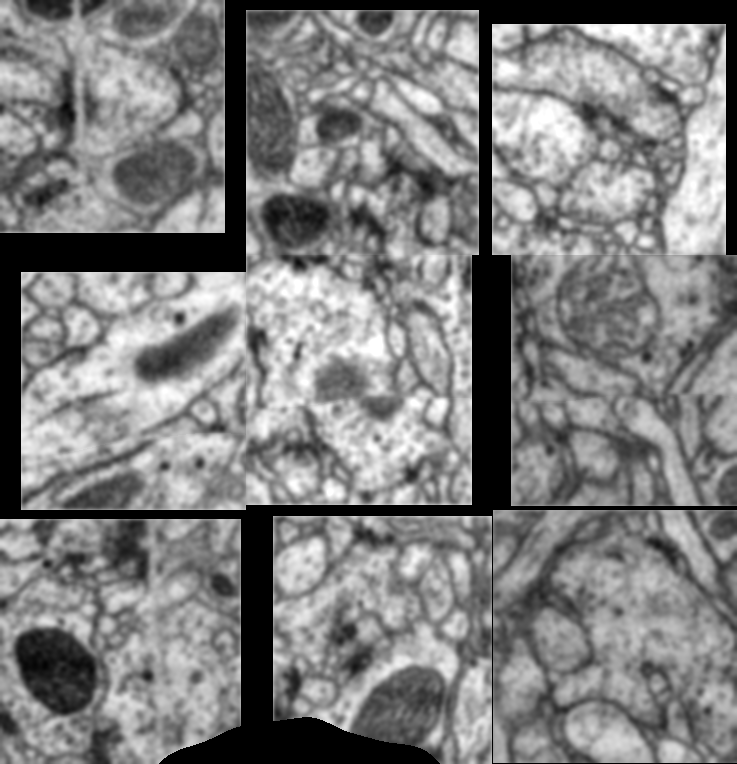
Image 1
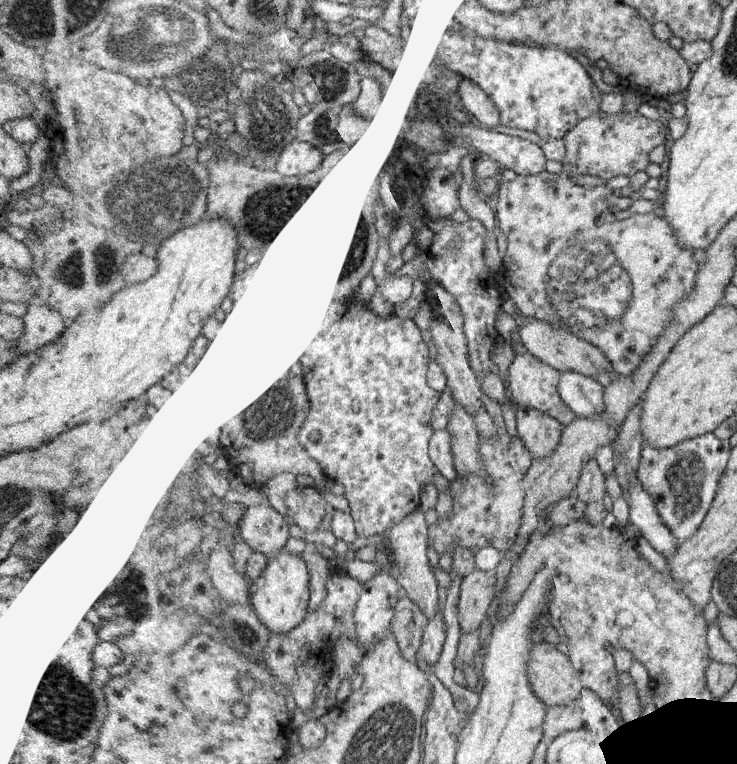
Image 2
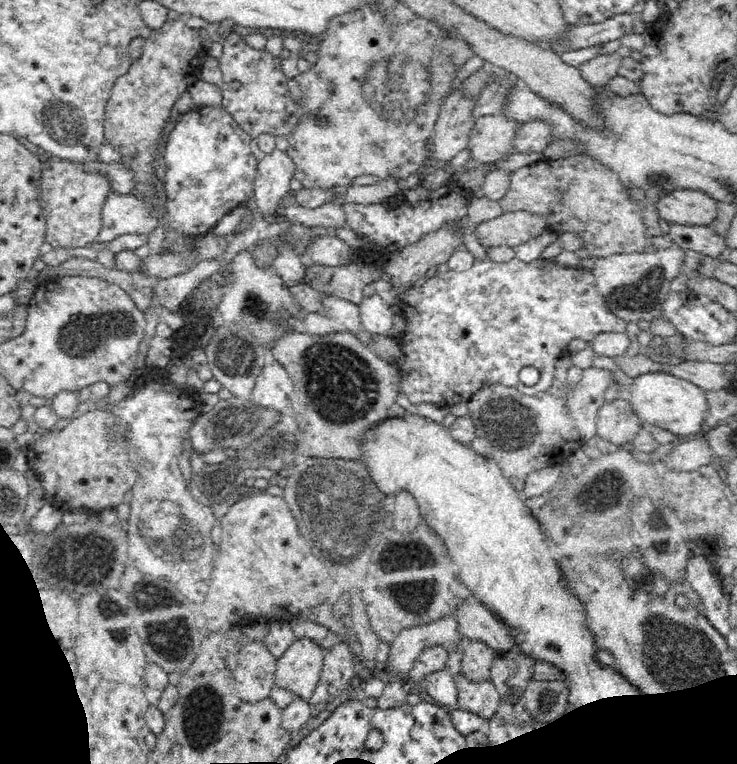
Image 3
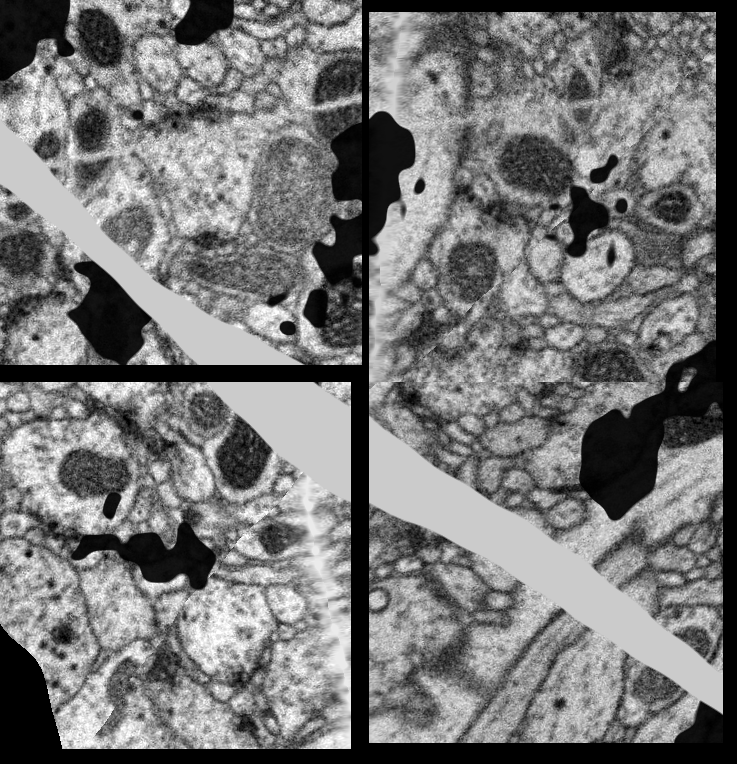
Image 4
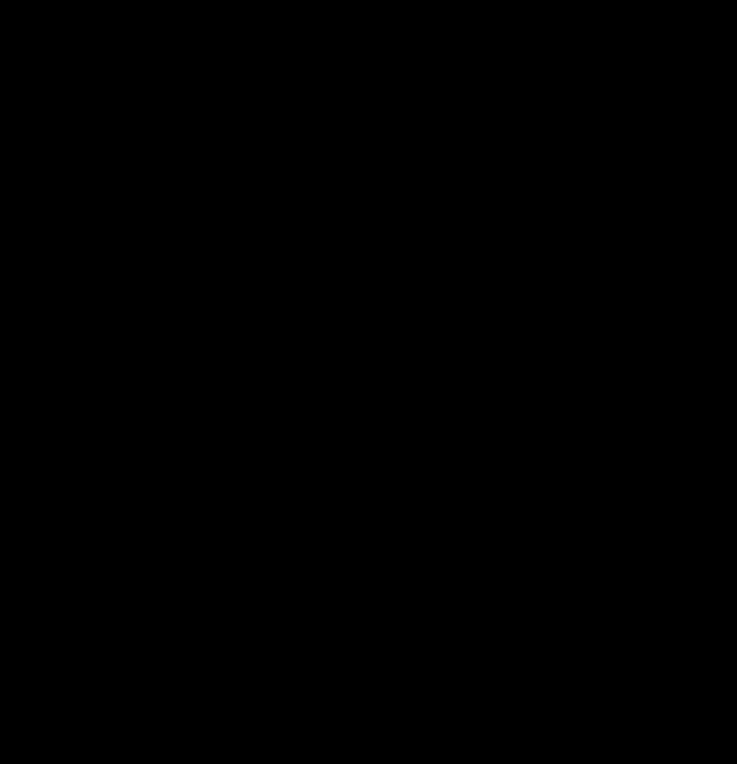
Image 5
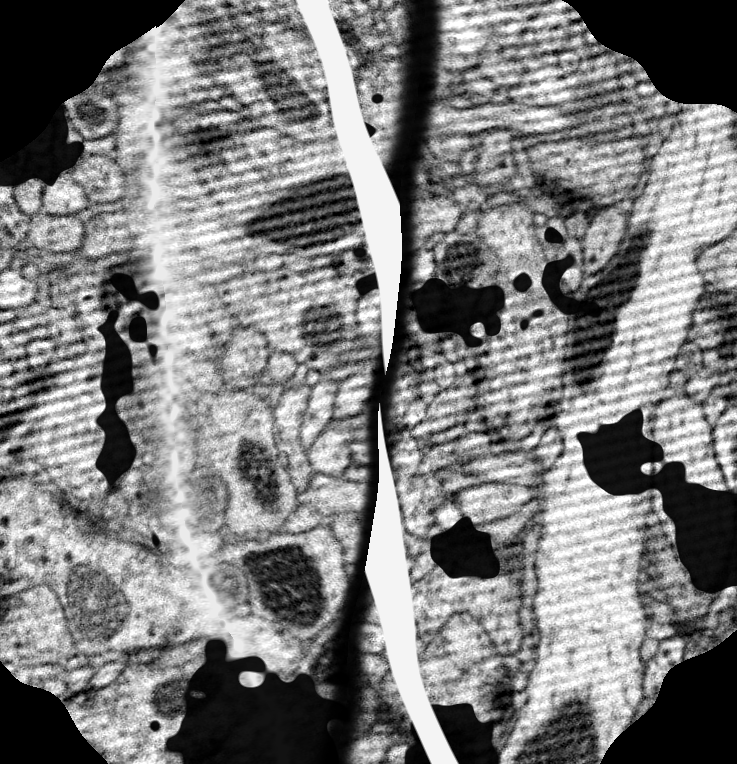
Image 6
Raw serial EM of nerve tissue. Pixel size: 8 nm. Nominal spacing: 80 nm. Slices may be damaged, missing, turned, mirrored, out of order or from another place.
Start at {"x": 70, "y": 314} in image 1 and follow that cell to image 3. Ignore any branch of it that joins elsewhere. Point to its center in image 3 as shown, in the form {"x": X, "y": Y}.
{"x": 474, "y": 622}

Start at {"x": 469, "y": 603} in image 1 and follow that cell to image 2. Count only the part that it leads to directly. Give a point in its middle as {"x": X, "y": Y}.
{"x": 404, "y": 551}

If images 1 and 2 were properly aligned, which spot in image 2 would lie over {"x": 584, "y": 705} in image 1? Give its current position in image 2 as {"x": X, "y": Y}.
{"x": 573, "y": 735}

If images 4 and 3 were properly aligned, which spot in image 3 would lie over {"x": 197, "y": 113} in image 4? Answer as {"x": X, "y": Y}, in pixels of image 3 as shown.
{"x": 272, "y": 618}

